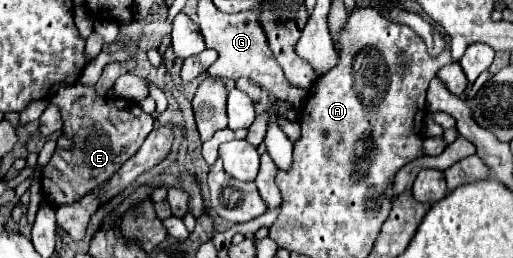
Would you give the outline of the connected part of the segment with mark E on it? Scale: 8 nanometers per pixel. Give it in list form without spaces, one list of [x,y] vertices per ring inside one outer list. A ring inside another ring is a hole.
[[[80,82],[60,88],[50,102],[60,108],[64,134],[72,140],[72,148],[58,146],[52,160],[42,170],[42,194],[52,206],[74,204],[88,192],[102,188],[102,184],[138,152],[146,136],[152,132],[154,118],[146,114],[138,102],[126,98],[102,98],[92,86],[82,86]],[[90,126],[96,126],[98,130],[90,130]]]

